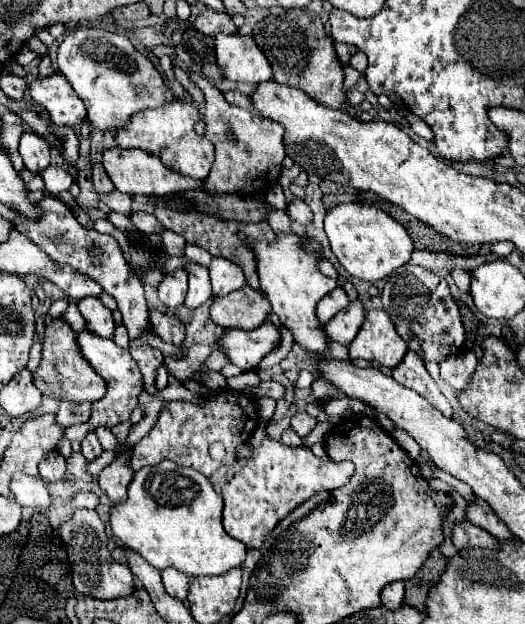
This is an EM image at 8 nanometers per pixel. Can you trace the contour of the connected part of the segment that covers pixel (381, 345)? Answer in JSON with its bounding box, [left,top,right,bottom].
[348,309,406,369]

